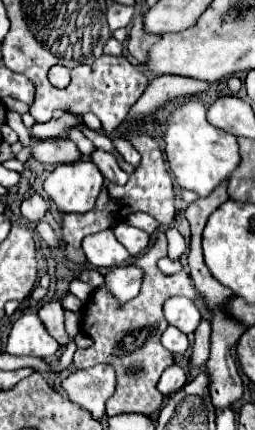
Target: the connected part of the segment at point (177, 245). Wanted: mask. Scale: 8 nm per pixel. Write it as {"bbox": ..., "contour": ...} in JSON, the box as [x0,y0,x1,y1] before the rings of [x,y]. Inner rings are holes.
{"bbox":[165,227,185,261],"contour":[[[171,227],[171,229],[167,229],[165,235],[167,235],[167,241],[169,241],[169,253],[167,253],[167,257],[171,261],[179,261],[183,251],[185,251],[185,241],[183,241],[181,233],[175,227]]]}

